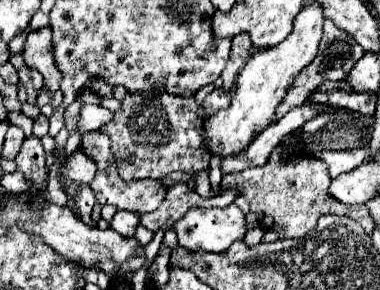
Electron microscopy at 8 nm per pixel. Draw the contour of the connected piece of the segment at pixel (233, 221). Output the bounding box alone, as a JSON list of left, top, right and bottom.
[174,205,246,253]

